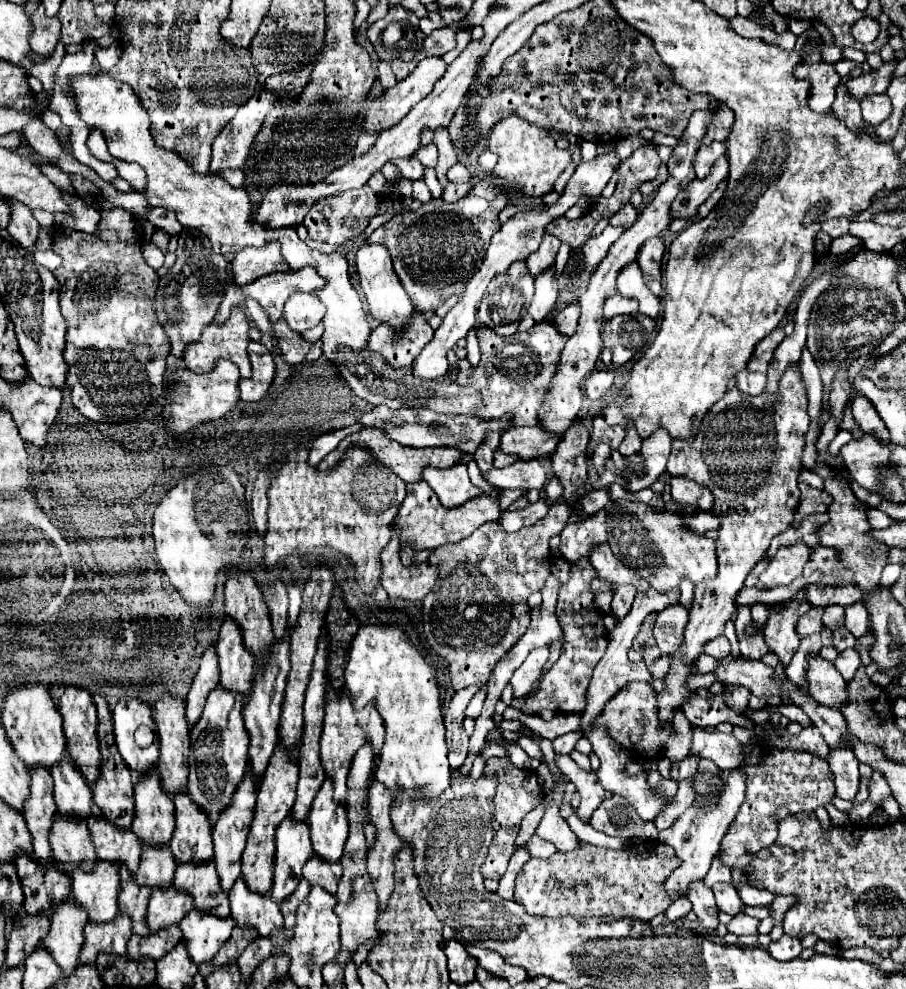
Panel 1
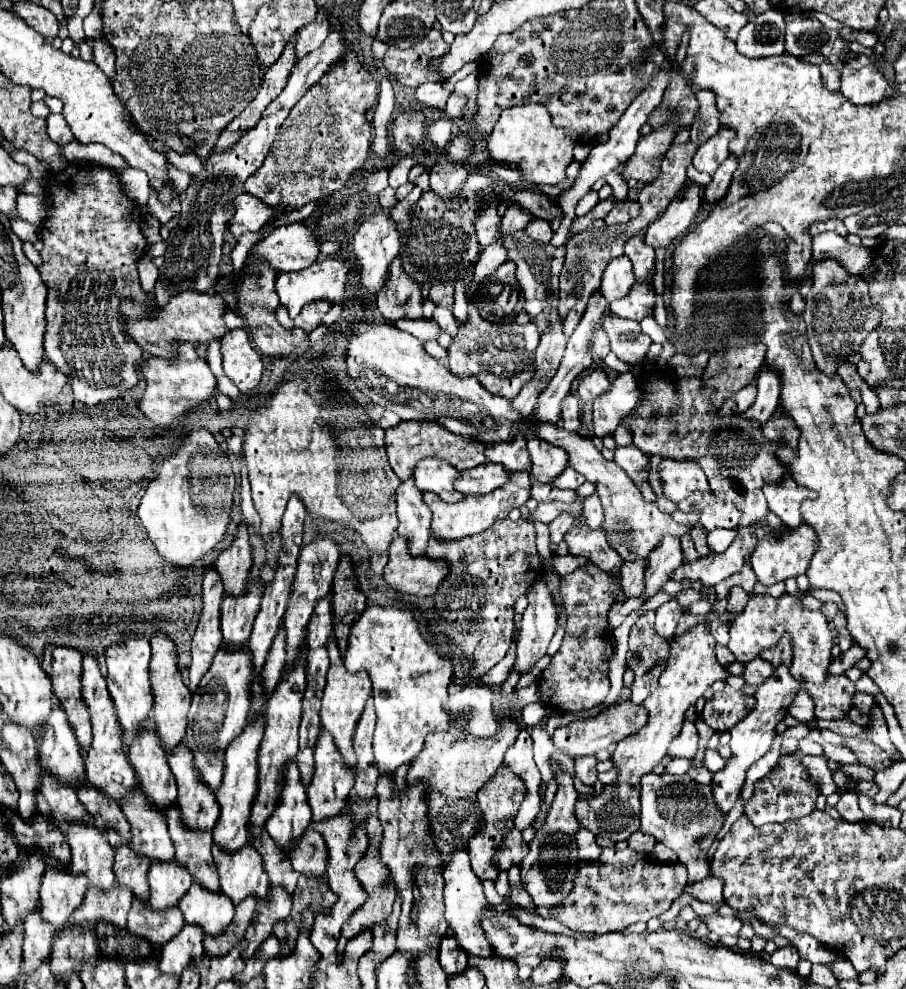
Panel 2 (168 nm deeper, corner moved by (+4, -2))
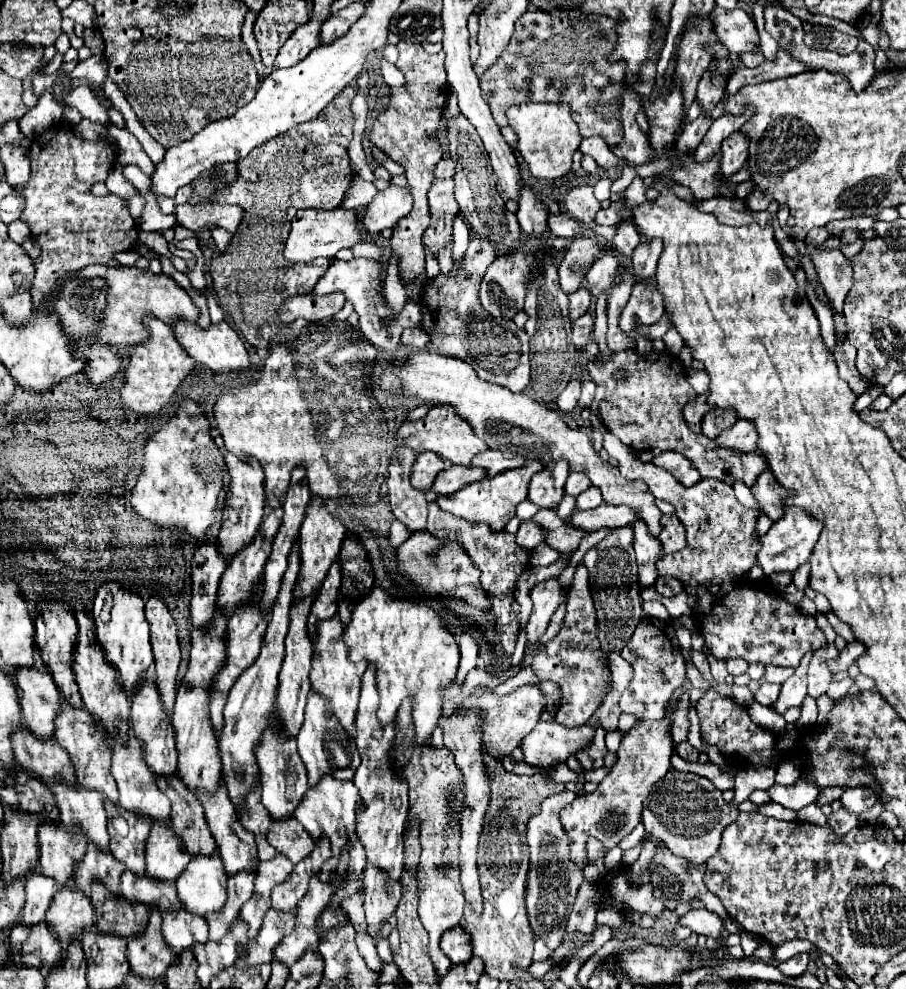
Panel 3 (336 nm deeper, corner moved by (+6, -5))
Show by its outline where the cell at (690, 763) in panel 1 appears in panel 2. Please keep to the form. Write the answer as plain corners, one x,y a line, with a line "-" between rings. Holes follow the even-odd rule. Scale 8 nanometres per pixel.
685,720
681,734
669,746
669,754
673,758
693,758
697,752
697,744
699,744
699,732
695,728
695,722

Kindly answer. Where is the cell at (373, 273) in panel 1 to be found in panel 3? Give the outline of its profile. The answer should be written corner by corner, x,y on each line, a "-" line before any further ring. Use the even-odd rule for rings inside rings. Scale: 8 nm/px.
391,185
385,191
379,191
377,197
367,205
363,215
363,227
367,235
379,237
385,229
395,227
397,221
409,213
411,205
413,197
409,189

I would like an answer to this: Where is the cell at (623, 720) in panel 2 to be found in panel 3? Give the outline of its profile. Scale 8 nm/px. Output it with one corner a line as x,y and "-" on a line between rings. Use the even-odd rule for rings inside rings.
539,721
539,727
535,727
523,741
521,751
525,755
525,761
531,765
557,765
567,763
569,755
577,755
577,749
585,749
593,741
593,727
581,725
581,727
563,727
557,721

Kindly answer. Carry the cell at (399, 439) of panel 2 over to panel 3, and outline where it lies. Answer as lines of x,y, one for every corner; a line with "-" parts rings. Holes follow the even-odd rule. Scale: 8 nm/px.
433,407
417,423
411,423
411,421
403,423
399,427
399,431
397,431
395,447
409,447
415,453
435,451
445,461
451,461
453,465
465,465
465,467
471,465
471,459
477,453
481,453
481,451
487,449
487,445
473,433
473,429
469,427
469,423
465,423
463,419
459,419
459,415
451,407

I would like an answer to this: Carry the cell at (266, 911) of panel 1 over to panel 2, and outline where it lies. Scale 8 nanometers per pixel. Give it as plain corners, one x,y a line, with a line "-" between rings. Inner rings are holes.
213,844
213,858
219,866
221,890
233,900
233,904
239,904
245,896
265,898
269,876
263,870
259,852
251,844
245,844
235,852
227,852

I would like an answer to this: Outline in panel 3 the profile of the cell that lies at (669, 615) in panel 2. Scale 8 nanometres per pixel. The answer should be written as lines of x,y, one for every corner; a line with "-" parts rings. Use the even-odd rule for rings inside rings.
643,601
643,611
645,611
645,615
653,615
659,621
671,623
671,615
667,613
665,605
659,603
659,601

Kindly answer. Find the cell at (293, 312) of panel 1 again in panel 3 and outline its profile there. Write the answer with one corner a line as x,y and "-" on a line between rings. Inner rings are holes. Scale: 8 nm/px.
331,293
323,297
309,297
309,295
295,295
287,303
281,305
279,317
283,323
293,323
295,319
305,321
323,321
333,317
345,305
345,297
341,293

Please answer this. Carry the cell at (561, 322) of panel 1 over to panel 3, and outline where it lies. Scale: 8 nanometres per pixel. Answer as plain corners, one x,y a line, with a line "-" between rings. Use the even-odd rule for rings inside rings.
579,289
575,293
569,293
569,321
575,323
577,317
585,315
591,307
591,293
587,289

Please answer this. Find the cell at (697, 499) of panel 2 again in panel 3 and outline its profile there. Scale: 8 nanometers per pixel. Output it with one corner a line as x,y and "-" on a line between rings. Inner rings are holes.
609,431
605,433
603,447
619,461
619,471
625,479
645,481
653,497
671,503
675,515
685,525
687,547
659,559
657,569
663,577
681,579
687,585
685,591
699,597
695,607
699,629
705,637
705,645
717,659
741,657
747,663
797,667
807,651
827,645
825,633
817,627
813,615
801,613
799,607
787,603
783,595
771,595
744,582
742,576
756,564
761,547
759,538
753,533
759,513
743,507
735,499
731,485
717,479
703,479
693,487
685,487
673,479
671,473
665,473
665,469
657,469
653,463
641,463
635,453

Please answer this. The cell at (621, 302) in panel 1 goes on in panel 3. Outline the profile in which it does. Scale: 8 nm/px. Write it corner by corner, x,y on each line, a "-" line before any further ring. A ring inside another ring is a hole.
639,281
633,285
631,297
629,297
629,301
621,313
619,327
625,333
631,333
639,325
645,325
645,327
655,325
661,319
663,309
665,307
663,307
661,293
657,291
657,287
651,283

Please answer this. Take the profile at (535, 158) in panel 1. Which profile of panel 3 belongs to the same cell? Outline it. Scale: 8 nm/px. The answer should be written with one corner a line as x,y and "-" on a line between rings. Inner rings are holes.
523,103
507,109
509,127
517,135
517,153
527,163
535,179
553,181
571,171
571,157
579,149
579,129
569,113
569,105
559,103

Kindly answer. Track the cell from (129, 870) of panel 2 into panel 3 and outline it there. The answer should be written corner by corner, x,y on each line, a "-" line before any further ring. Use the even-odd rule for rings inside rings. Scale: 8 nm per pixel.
105,801
107,827
109,827
109,849
117,861
121,861
127,871
141,877
145,875
145,843
151,831
147,817
137,817
111,801

